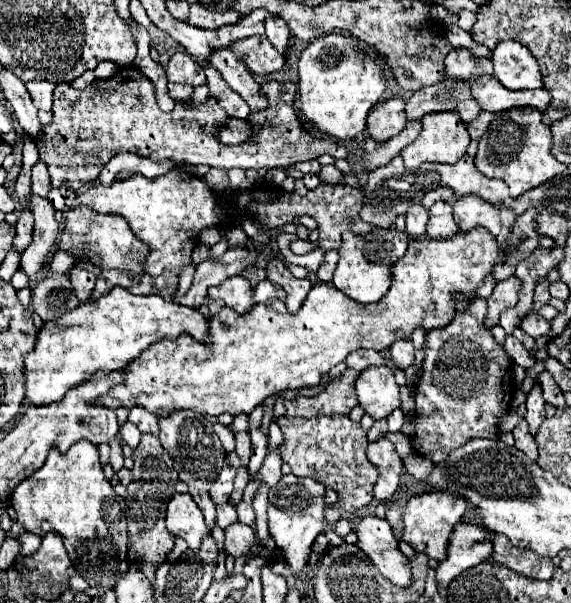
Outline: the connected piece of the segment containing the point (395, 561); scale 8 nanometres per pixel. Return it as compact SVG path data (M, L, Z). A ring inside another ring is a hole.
M364 517L360 521L358 547L370 557L370 561L380 569L380 573L394 585L412 585L412 569L406 555L398 549L398 541L386 519Z

